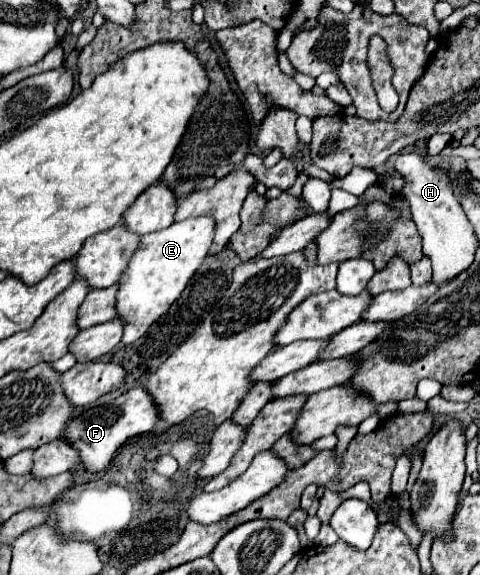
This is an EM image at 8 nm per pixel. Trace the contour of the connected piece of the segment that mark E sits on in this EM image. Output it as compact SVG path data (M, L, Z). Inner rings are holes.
M197 216L173 222L169 228L145 234L141 238L139 250L133 254L123 278L119 280L117 310L119 318L125 320L121 340L124 345L133 344L137 338L141 338L147 332L147 328L161 314L165 314L171 308L171 304L181 296L193 274L199 270L201 262L209 256L209 248L215 236L213 228L215 228L213 218Z

